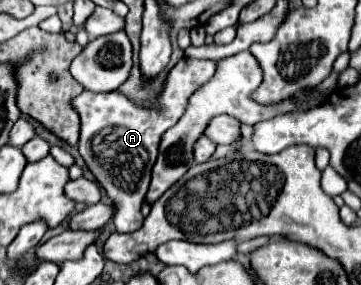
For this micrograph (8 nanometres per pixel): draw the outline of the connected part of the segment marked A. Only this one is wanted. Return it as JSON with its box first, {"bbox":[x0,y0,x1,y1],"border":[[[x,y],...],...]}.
{"bbox":[72,57,216,233],"border":[[[192,57],[180,59],[168,73],[166,89],[158,101],[162,107],[160,111],[142,109],[116,91],[110,93],[82,91],[78,97],[74,97],[72,107],[82,119],[78,151],[86,161],[88,169],[92,171],[92,175],[96,177],[96,181],[104,187],[106,195],[110,197],[116,209],[114,223],[118,233],[130,233],[142,225],[144,217],[140,213],[140,205],[150,185],[150,173],[158,155],[162,133],[166,133],[166,129],[178,123],[182,113],[186,111],[190,95],[206,81],[210,81],[214,71],[216,71],[214,61],[200,61]]]}

